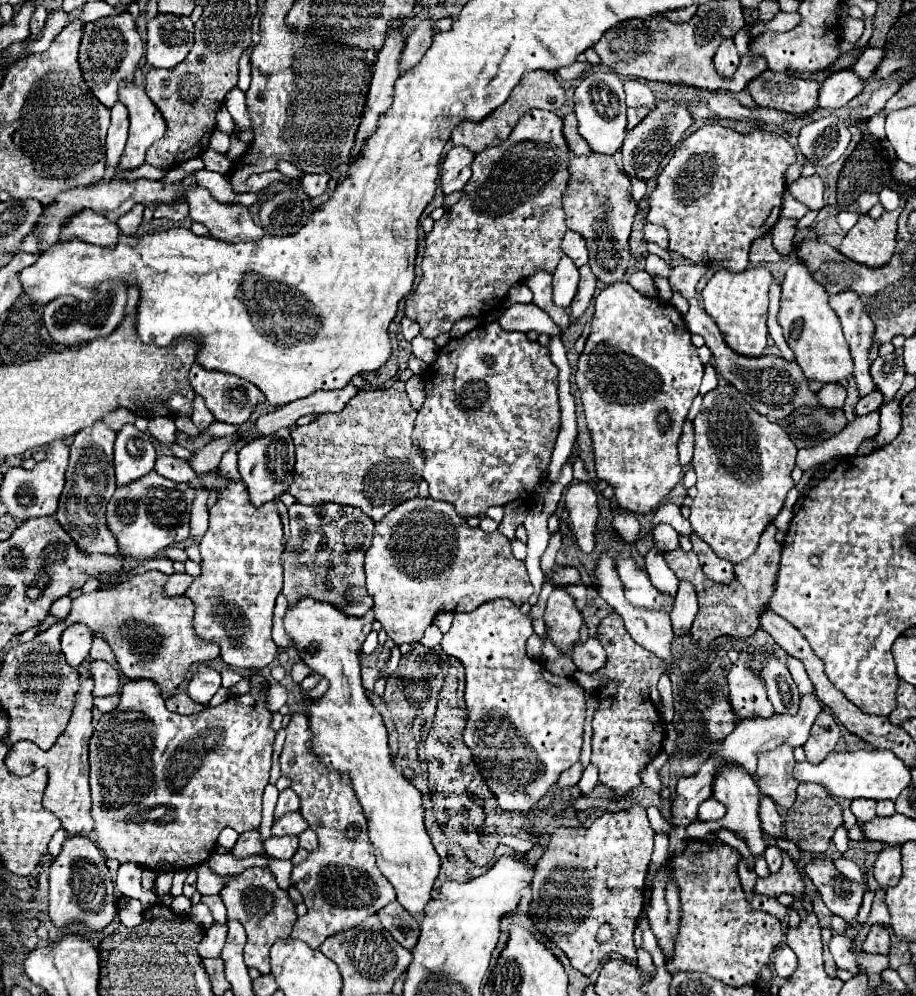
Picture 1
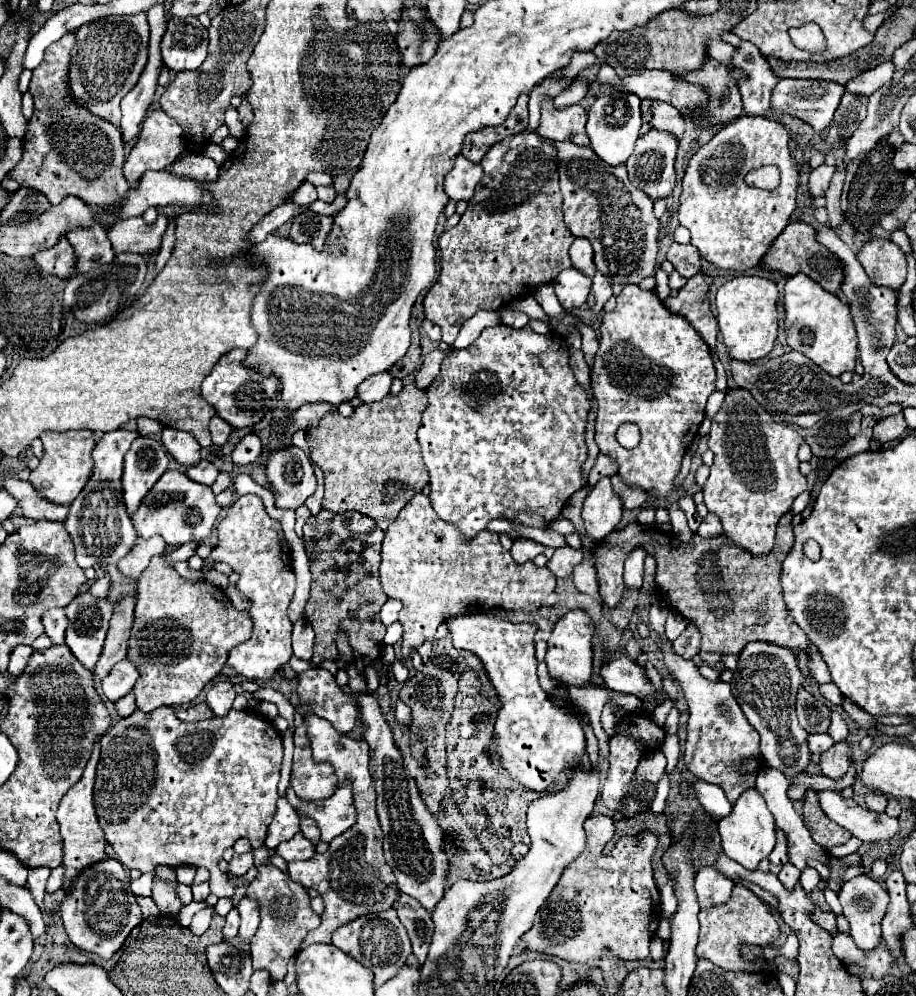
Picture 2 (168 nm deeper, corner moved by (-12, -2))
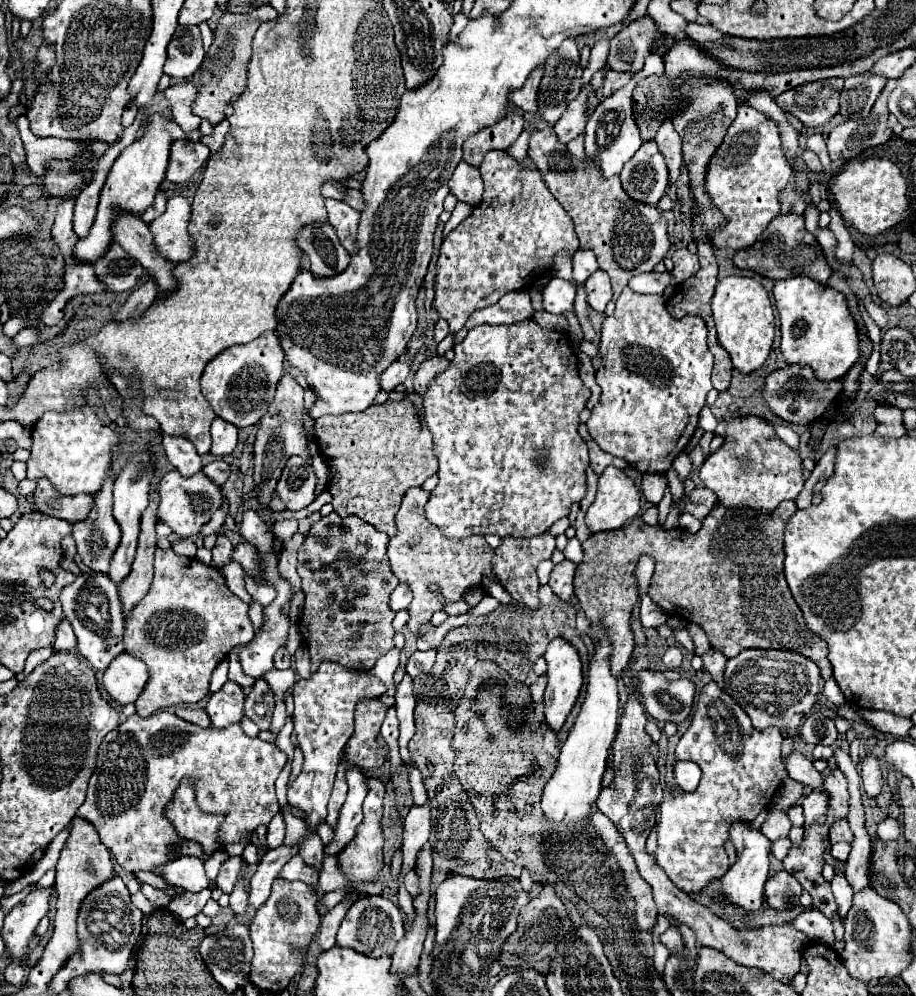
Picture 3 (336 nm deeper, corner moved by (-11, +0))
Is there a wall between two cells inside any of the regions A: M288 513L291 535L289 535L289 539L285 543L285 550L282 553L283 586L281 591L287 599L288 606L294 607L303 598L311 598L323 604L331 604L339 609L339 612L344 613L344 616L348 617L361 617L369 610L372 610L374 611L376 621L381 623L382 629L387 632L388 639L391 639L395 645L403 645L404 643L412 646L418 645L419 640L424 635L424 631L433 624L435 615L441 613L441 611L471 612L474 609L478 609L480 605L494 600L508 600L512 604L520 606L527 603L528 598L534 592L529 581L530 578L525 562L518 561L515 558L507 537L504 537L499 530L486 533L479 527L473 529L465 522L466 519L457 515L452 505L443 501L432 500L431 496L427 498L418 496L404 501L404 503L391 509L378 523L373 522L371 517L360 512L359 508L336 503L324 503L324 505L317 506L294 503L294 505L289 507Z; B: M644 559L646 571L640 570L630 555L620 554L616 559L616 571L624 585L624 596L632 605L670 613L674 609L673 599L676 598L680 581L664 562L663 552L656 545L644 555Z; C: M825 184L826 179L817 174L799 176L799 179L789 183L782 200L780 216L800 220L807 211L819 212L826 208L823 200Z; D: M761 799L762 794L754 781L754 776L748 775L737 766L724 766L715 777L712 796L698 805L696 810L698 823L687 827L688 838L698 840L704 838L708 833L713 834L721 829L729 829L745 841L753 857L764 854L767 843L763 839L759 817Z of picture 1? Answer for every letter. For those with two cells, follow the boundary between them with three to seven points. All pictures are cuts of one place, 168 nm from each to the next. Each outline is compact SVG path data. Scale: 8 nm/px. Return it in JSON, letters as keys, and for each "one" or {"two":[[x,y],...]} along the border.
{"A":{"two":[[375,523],[371,533],[370,545],[363,557],[365,590],[373,600],[372,609]]},"B":{"two":[[646,571],[650,583],[661,593],[668,595],[672,599]]},"C":{"two":[[787,193],[790,193],[802,202],[809,210]]},"D":{"two":[[712,795],[725,808],[724,815],[707,822],[698,823]]}}

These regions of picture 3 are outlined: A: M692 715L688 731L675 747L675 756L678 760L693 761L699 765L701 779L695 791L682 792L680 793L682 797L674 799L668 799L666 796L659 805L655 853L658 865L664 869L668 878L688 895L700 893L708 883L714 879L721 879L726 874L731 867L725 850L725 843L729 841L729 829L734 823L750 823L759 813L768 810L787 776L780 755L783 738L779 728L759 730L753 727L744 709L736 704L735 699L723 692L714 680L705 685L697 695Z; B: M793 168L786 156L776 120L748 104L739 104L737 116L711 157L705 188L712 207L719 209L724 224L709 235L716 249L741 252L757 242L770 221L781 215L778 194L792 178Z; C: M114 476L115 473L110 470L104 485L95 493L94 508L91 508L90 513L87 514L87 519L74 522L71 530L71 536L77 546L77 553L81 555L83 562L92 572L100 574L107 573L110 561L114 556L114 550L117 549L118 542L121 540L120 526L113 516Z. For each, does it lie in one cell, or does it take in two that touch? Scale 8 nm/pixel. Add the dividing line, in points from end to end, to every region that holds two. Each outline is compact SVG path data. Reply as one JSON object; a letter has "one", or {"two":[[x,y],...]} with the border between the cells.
{"A":"one","B":"one","C":"one"}

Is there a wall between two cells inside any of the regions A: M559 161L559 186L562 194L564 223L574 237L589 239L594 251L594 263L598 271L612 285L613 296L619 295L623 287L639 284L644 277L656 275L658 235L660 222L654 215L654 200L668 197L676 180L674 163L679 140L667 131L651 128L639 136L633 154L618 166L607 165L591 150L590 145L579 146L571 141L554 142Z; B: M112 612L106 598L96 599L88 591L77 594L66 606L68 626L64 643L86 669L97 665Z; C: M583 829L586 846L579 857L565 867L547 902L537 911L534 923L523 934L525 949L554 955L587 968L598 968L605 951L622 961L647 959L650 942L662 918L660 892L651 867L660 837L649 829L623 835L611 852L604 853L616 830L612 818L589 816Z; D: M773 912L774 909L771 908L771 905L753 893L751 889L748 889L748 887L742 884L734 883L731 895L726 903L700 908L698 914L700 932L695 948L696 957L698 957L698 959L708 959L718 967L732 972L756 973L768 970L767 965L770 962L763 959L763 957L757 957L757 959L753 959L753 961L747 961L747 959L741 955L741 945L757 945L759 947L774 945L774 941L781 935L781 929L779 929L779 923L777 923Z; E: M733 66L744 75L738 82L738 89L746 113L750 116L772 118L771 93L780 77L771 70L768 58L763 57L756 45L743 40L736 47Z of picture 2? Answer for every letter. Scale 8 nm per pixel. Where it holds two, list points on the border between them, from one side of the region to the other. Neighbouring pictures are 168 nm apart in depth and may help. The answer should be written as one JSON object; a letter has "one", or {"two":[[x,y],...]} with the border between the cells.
{"A":{"two":[[625,164],[630,182],[653,200]]},"B":"one","C":"one","D":"one","E":"one"}

